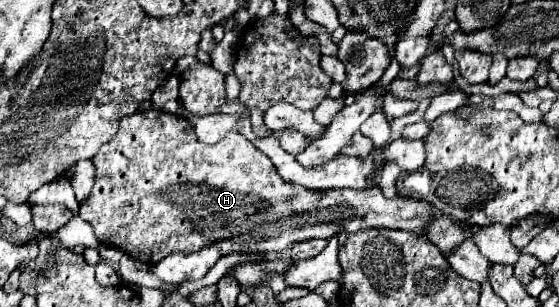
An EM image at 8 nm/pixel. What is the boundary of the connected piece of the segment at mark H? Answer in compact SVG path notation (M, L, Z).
M149 109L149 111L139 111L133 115L127 115L121 119L119 123L119 131L117 135L111 139L111 143L105 143L99 153L91 159L97 175L95 175L95 185L89 193L89 197L81 203L81 219L87 221L97 239L103 245L109 247L117 247L119 251L123 251L125 255L129 255L135 261L143 261L143 263L157 263L159 259L171 255L171 253L195 253L201 251L203 247L215 247L219 251L223 251L223 255L231 255L231 253L277 253L283 251L285 247L293 245L295 241L303 241L309 237L321 237L321 239L329 239L331 235L337 237L347 237L349 233L357 233L369 227L389 227L389 229L405 229L405 231L413 231L417 235L423 233L425 225L431 221L431 217L427 215L427 211L431 209L429 203L423 201L415 201L415 199L387 199L381 191L381 187L369 187L369 189L343 189L343 191L325 191L323 195L311 195L311 191L303 191L303 187L291 187L291 183L283 183L283 179L279 179L279 173L275 171L273 163L267 159L267 155L263 155L251 141L247 141L245 137L241 137L235 131L229 131L219 143L209 145L197 139L195 129L191 127L191 123L183 117L183 115L171 115L163 109Z

